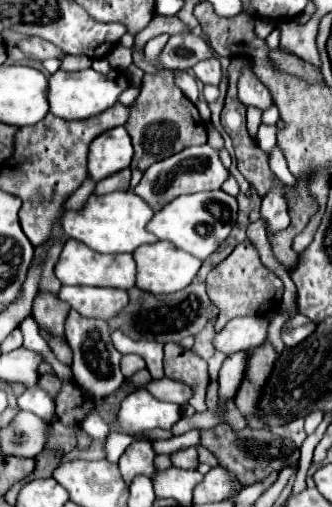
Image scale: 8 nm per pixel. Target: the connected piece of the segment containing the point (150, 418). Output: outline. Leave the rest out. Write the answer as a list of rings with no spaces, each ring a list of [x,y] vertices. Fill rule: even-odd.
[[[137,390],[121,402],[119,410],[119,432],[145,432],[153,428],[169,430],[181,418],[177,404],[161,402],[147,390]]]

